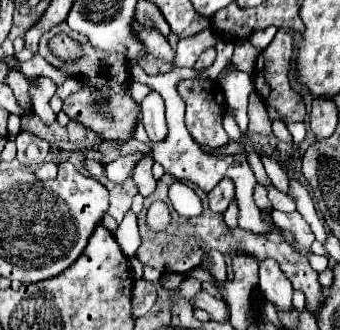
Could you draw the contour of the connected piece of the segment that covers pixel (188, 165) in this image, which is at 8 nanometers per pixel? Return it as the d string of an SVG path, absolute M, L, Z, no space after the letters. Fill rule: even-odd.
M219 40L215 46L217 56L214 63L202 70L194 71L193 68L173 68L170 73L166 75L156 75L156 77L150 77L146 75L138 65L132 65L132 79L134 81L140 81L140 83L146 83L150 85L154 91L158 91L162 95L162 99L166 101L166 122L168 127L168 137L164 143L156 143L154 145L154 161L158 161L166 173L172 173L176 179L190 180L196 187L200 187L206 192L206 187L211 186L211 190L215 187L213 181L217 184L225 177L232 179L236 183L236 201L238 201L238 226L241 229L250 231L254 234L270 233L270 223L266 223L260 215L260 209L256 207L254 203L254 185L258 183L256 181L256 175L254 171L250 169L248 161L246 161L246 155L244 153L236 153L234 157L232 155L210 155L210 153L204 153L198 143L190 137L188 129L186 129L184 115L185 115L185 103L179 94L176 94L176 83L182 81L182 79L211 79L216 80L219 73L224 70L227 64L231 61L234 51L233 42L228 40Z

